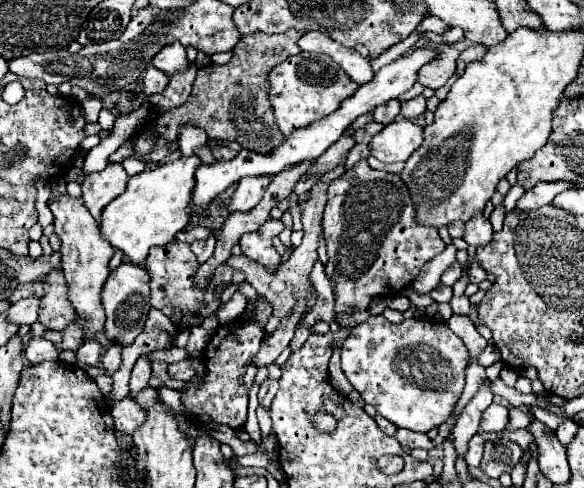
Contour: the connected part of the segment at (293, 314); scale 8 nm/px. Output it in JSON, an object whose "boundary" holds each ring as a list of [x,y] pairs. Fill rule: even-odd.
{"boundary":[[[300,298],[300,300],[294,302],[294,306],[290,310],[290,316],[282,318],[278,328],[272,334],[266,334],[260,352],[252,360],[258,368],[272,364],[282,354],[282,350],[290,344],[290,340],[292,340],[292,336],[296,332],[296,326],[298,326],[304,312],[306,312],[306,304],[304,304],[304,298]]]}

